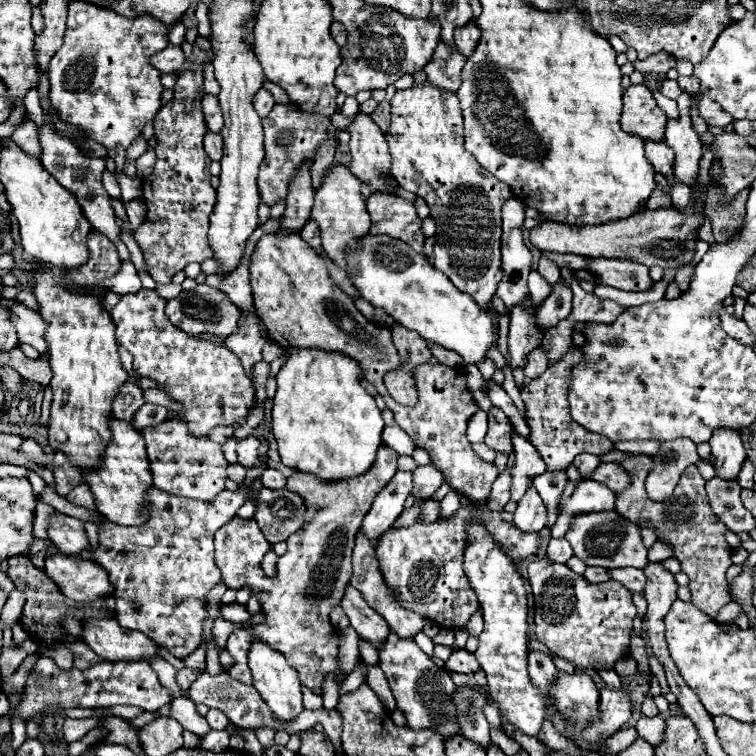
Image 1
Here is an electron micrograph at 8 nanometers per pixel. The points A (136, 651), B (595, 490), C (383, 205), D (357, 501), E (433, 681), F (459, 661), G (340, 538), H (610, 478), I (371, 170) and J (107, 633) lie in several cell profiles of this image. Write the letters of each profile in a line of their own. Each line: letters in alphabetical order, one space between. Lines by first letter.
A J
B
C
D G
E
F
H
I

